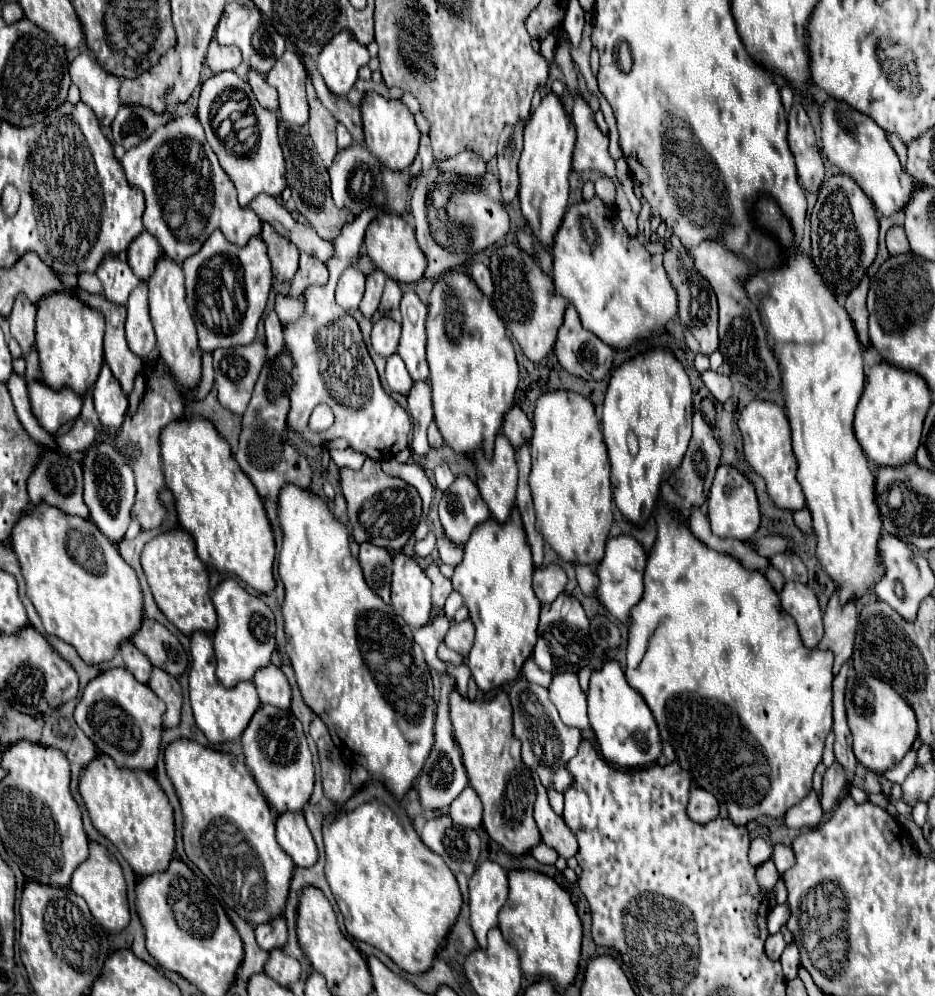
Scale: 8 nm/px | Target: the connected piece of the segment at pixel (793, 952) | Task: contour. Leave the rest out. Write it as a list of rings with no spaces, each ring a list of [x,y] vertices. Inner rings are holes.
[[[796,943],[786,945],[784,949],[784,957],[780,959],[782,969],[784,969],[784,977],[786,979],[794,979],[798,975],[798,967],[800,967],[800,955],[798,955],[798,947]]]

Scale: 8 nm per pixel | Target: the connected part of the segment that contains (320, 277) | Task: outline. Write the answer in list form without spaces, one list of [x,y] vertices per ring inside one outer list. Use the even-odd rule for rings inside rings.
[[[300,253],[300,267],[290,283],[288,295],[298,301],[304,301],[304,291],[308,287],[322,287],[324,283],[328,283],[326,265],[306,253]]]

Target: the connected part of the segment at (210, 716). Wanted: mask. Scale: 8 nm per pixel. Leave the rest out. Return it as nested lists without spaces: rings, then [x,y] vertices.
[[[194,633],[190,637],[190,705],[198,729],[206,735],[210,743],[232,741],[242,735],[254,711],[260,707],[258,693],[252,681],[242,681],[236,687],[224,687],[216,679],[216,659],[212,649],[212,639],[206,633]]]

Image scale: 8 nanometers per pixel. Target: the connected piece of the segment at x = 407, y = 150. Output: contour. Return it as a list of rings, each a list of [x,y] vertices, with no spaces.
[[[370,93],[364,97],[360,111],[362,111],[362,123],[364,123],[364,143],[368,151],[372,151],[372,155],[392,171],[408,169],[414,163],[414,157],[418,153],[420,131],[414,123],[412,113],[404,107],[404,103],[398,99],[388,101],[378,93]]]

